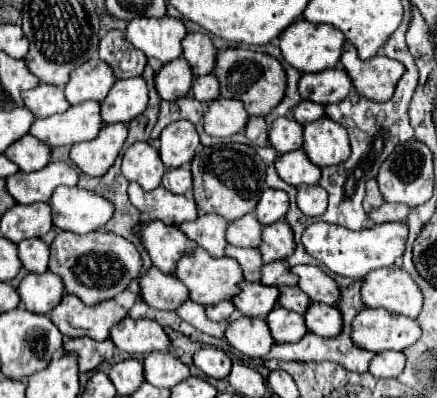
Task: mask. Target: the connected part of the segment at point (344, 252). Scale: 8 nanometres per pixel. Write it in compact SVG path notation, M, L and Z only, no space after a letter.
M315 222L305 228L303 232L303 246L307 254L317 258L323 266L327 266L331 272L361 280L369 270L393 266L397 258L405 252L407 242L407 224L405 222L387 222L387 224L373 224L363 230L347 230L343 226L327 224L327 222Z

